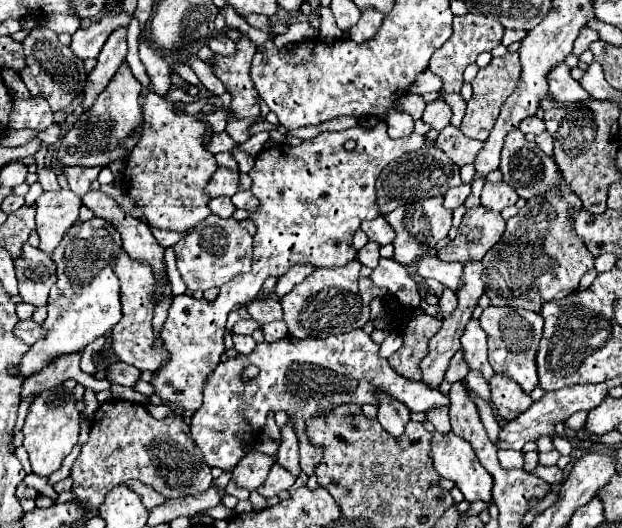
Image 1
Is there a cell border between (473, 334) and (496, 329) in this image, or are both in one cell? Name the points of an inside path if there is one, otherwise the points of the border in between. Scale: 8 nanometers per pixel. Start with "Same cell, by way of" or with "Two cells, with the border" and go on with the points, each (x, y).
Two cells, with the border (480, 319), (481, 327), (487, 334), (489, 361), (492, 365), (492, 368), (495, 370), (495, 373)

